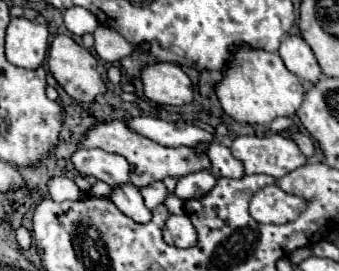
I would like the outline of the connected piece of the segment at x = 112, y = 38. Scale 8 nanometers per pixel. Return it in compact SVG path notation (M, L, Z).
M106 26L96 28L94 40L96 40L94 48L96 48L98 56L108 64L114 64L134 52L134 46L130 42L126 42L118 32L114 32L112 28L106 28Z

